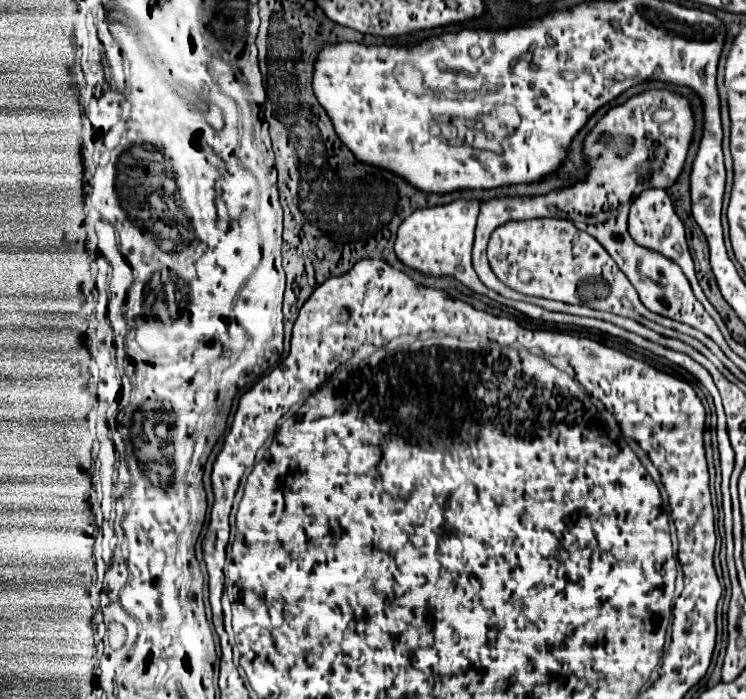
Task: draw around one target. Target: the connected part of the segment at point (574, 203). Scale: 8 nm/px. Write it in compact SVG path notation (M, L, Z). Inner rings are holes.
M649 90L649 92L643 92L639 96L633 96L629 98L627 102L619 104L619 106L613 106L609 108L609 112L589 130L589 134L585 136L585 142L583 142L583 160L585 160L585 166L587 166L587 176L583 180L577 180L575 184L571 186L565 186L565 188L559 188L559 190L553 190L545 196L517 196L517 198L509 198L509 196L503 196L503 198L493 198L493 200L487 200L481 204L481 212L479 212L479 218L477 218L477 230L475 230L475 246L473 246L473 268L475 272L479 274L481 282L487 286L487 288L493 288L495 292L499 292L501 296L505 298L513 298L513 300L525 300L525 302L531 302L531 304L537 304L541 308L547 308L547 310L555 310L555 312L567 312L567 314L577 314L577 316L593 316L593 318L601 318L601 320L607 320L607 322L613 322L625 330L629 330L629 318L617 318L615 314L609 314L609 312L599 312L599 310L591 310L591 308L575 308L573 304L565 304L565 302L557 302L557 300L545 300L545 298L531 298L531 296L525 296L525 294L519 294L515 290L511 290L509 286L501 284L497 280L497 276L493 276L493 270L487 262L487 254L485 254L485 248L487 248L487 240L491 236L491 232L501 226L503 222L509 222L509 220L527 220L527 218L541 218L541 216L553 216L553 218L567 218L571 220L579 230L585 230L589 232L593 238L597 238L601 242L601 246L611 254L611 258L617 262L617 266L631 278L631 284L635 286L635 290L639 292L639 298L641 302L651 310L651 312L657 312L661 316L667 316L667 318L673 318L673 320L679 320L679 322L685 322L701 332L705 332L711 340L715 340L719 346L727 344L725 338L721 336L715 320L705 312L703 304L695 298L693 290L691 290L691 284L689 280L685 278L685 274L681 272L681 268L677 268L677 264L673 264L673 260L665 260L663 254L655 252L655 250L647 250L647 248L641 248L639 244L635 244L635 240L629 236L629 230L627 230L627 214L629 214L629 206L633 202L633 198L645 190L645 188L651 188L651 186L659 186L659 188L669 188L677 176L681 174L681 168L683 168L683 162L685 162L685 156L687 156L687 150L689 150L689 144L691 144L691 138L693 138L693 114L691 114L691 106L689 102L683 98L683 96L677 96L669 90ZM659 108L667 108L673 112L673 118L665 124L665 126L659 126L651 120L651 114Z

